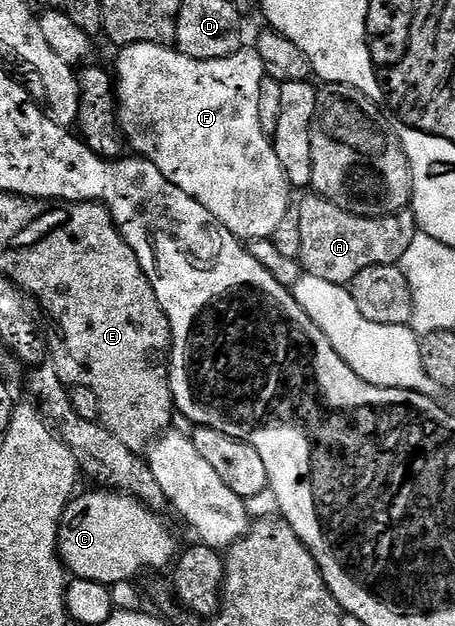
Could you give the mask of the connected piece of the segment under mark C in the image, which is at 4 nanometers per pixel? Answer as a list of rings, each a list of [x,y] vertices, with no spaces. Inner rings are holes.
[[[109,489],[90,491],[87,495],[81,495],[70,500],[62,514],[62,525],[58,530],[59,554],[67,572],[73,578],[109,585],[120,581],[137,580],[136,577],[141,571],[158,571],[161,567],[169,568],[175,562],[180,551],[178,539],[160,519],[162,517],[150,507],[146,507],[128,494]]]

